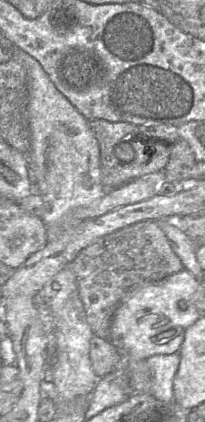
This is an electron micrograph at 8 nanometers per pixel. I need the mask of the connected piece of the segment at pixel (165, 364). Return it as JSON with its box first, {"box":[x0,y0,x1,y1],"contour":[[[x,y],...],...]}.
{"box":[146,351,180,403],"contour":[[[179,351],[168,355],[157,354],[146,361],[153,377],[150,394],[165,403],[173,403],[173,380],[180,364]]]}

